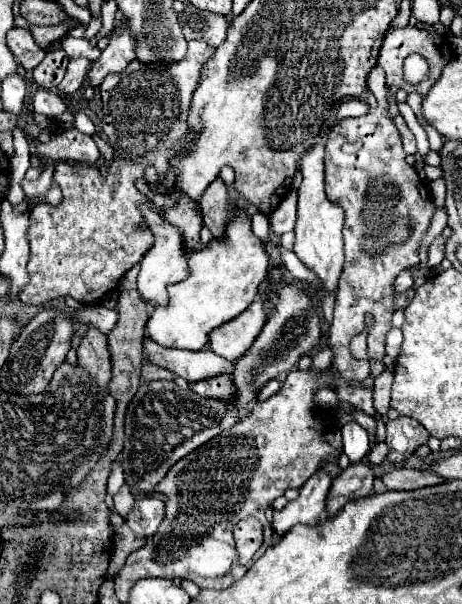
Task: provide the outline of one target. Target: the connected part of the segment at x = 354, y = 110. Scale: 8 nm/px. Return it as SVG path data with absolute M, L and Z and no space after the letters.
M347 99L347 101L343 101L343 103L339 105L337 115L335 115L333 121L329 121L329 125L335 125L335 123L339 123L339 121L345 119L345 117L365 115L367 111L369 111L369 107L367 107L367 103L363 103L361 99Z

